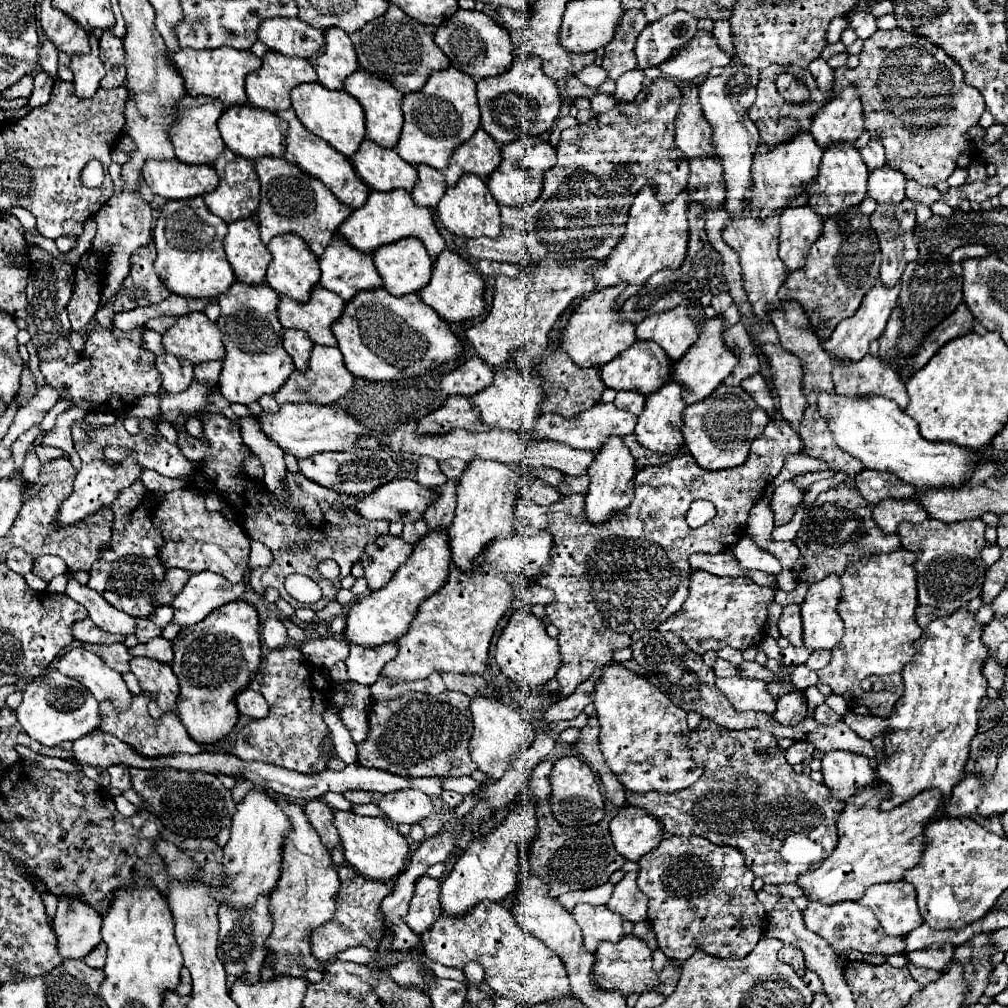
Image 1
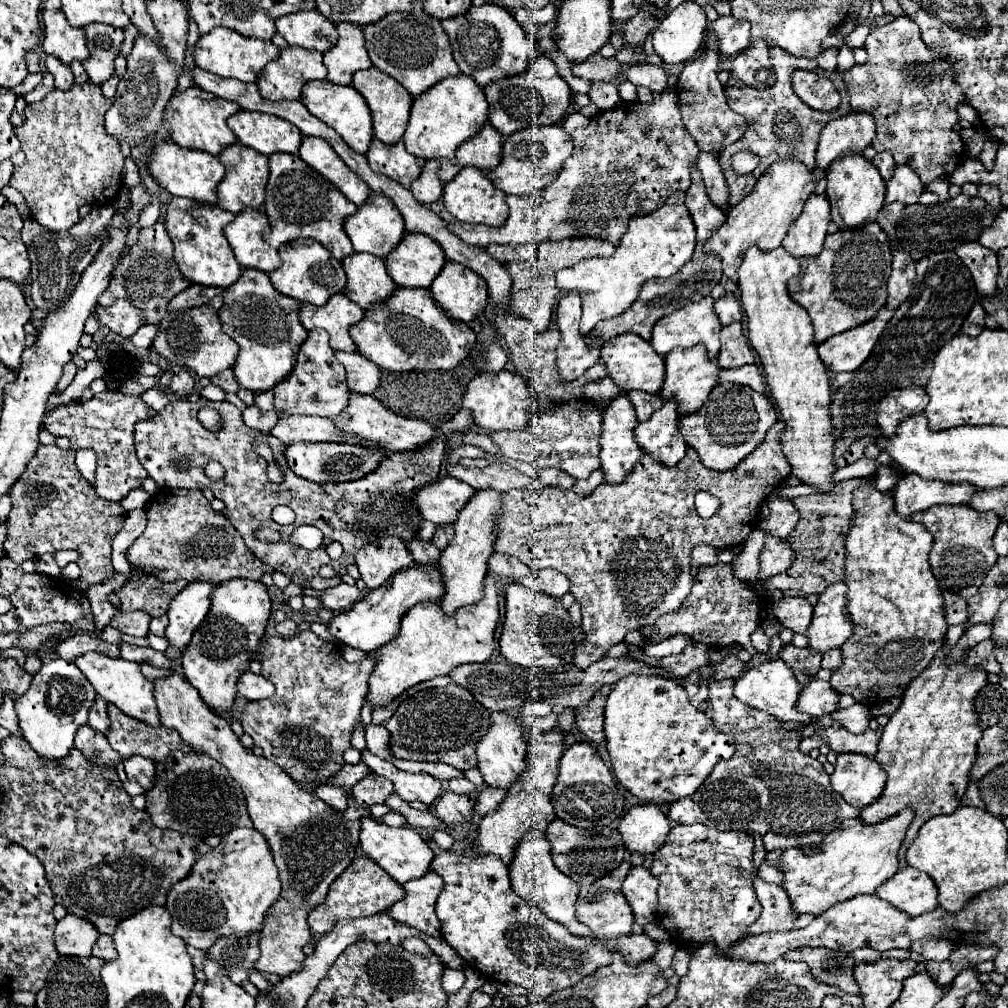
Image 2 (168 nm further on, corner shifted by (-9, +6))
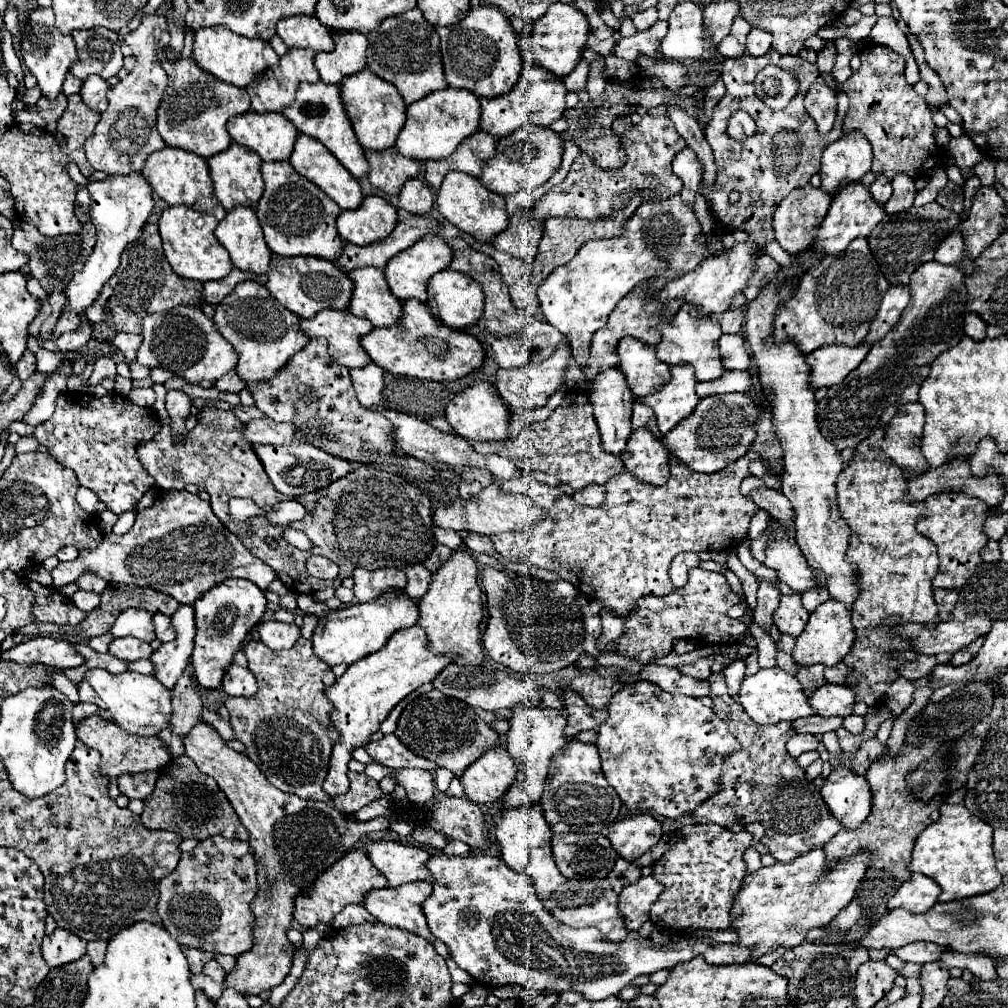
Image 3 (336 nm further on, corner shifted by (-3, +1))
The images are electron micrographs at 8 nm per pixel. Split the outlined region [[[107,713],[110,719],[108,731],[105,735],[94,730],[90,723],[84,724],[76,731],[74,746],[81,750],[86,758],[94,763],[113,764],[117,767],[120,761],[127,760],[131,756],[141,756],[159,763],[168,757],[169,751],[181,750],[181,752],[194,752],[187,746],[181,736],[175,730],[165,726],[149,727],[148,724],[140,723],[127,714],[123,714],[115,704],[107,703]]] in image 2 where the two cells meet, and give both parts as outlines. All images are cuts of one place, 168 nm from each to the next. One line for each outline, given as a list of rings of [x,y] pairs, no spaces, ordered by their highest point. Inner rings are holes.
[[[107,703],[107,713],[110,719],[108,731],[105,733],[105,740],[117,752],[122,760],[127,760],[131,756],[141,756],[159,763],[168,757],[169,751],[181,750],[181,752],[194,752],[193,748],[187,746],[181,736],[175,730],[165,726],[149,727],[148,724],[140,723],[127,714],[123,714],[115,704]]]
[[[90,723],[82,725],[76,731],[74,746],[94,763],[113,764],[114,767],[117,767],[119,762],[122,761],[117,752],[105,740],[105,735],[94,730]]]

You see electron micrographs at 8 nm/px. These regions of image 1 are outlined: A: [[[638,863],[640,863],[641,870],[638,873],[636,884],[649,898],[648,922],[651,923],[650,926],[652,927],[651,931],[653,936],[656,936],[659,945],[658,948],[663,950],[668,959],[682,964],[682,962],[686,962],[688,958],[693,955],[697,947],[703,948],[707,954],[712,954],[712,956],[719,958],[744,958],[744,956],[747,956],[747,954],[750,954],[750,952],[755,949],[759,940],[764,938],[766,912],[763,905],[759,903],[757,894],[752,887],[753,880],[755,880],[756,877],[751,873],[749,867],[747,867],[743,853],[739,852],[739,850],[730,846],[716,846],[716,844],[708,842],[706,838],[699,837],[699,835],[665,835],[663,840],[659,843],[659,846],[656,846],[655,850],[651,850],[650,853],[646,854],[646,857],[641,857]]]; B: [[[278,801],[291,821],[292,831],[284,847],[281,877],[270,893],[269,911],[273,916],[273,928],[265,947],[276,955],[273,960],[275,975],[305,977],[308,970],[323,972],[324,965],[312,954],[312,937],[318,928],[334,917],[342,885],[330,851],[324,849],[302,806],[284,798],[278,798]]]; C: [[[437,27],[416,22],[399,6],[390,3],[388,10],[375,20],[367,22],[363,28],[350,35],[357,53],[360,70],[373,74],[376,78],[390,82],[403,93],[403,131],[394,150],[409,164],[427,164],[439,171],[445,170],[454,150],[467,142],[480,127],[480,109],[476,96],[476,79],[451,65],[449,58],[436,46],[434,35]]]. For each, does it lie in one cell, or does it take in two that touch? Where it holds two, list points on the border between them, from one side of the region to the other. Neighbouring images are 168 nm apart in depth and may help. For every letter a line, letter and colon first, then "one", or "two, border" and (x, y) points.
A: one
B: one
C: two, border (450, 65), (433, 71), (426, 79), (426, 82), (418, 89), (404, 95)

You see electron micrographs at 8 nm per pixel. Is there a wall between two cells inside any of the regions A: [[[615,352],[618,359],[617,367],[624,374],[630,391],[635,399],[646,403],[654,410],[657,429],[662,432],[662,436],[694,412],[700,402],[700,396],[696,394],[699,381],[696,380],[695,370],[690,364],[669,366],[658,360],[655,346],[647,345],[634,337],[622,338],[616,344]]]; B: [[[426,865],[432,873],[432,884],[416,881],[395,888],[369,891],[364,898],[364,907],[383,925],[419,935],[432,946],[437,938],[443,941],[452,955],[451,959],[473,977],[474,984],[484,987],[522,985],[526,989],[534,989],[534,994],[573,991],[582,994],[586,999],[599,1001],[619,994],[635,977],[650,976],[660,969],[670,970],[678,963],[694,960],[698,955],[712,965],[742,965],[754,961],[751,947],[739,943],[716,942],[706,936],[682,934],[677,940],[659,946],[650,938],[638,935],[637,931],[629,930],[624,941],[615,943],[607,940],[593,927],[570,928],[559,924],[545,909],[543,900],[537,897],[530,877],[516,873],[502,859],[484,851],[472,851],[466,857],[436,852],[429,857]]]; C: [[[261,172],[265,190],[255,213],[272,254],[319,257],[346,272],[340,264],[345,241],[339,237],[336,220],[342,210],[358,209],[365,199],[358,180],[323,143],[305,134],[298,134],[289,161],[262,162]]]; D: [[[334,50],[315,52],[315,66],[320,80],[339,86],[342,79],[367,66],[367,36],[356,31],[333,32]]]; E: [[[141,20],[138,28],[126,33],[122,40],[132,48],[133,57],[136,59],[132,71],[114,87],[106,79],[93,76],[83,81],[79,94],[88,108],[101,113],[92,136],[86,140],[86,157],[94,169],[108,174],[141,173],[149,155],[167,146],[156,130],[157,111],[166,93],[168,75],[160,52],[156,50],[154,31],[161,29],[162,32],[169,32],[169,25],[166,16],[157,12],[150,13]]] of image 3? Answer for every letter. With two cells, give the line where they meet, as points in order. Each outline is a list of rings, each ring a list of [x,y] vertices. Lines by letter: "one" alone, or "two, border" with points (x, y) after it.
A: two, border (671, 366), (668, 380), (652, 392), (635, 398)
B: two, border (431, 884), (432, 890), (422, 902), (421, 907), (429, 931), (436, 938)
C: two, border (289, 161), (297, 172), (319, 186), (342, 209)
D: one
E: two, border (111, 87), (106, 93), (107, 106), (102, 113)

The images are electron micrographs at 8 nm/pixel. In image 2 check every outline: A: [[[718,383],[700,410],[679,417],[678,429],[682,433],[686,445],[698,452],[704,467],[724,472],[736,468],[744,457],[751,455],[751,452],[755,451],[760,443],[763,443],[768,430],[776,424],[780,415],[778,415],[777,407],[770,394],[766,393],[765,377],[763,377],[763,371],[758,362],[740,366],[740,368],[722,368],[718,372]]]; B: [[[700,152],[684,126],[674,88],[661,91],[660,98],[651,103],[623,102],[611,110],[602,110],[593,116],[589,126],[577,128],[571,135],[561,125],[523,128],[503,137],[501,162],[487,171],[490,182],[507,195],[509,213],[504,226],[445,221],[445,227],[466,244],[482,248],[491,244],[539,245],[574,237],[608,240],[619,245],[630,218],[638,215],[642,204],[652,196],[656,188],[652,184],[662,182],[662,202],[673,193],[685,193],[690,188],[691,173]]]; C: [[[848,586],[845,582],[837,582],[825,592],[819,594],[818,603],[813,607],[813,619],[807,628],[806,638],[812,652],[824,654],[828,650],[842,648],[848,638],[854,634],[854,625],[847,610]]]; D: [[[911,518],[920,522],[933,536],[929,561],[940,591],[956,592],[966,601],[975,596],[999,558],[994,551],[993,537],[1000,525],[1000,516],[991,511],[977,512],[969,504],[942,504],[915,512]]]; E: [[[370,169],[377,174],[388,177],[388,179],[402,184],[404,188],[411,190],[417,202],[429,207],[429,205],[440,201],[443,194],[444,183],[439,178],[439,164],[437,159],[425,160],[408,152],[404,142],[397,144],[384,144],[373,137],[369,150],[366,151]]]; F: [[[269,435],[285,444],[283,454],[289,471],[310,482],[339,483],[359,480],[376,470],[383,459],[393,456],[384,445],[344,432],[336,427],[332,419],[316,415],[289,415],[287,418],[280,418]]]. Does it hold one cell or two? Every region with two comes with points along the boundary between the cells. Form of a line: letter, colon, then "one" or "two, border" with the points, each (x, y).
A: two, border (719, 383), (740, 383), (765, 393)
B: two, border (571, 134), (571, 153), (563, 162), (558, 175), (553, 180), (534, 193), (507, 195)
C: one
D: one
E: two, border (426, 160), (419, 173), (411, 182), (410, 188)
F: two, border (285, 445), (292, 442), (350, 443), (385, 457)

